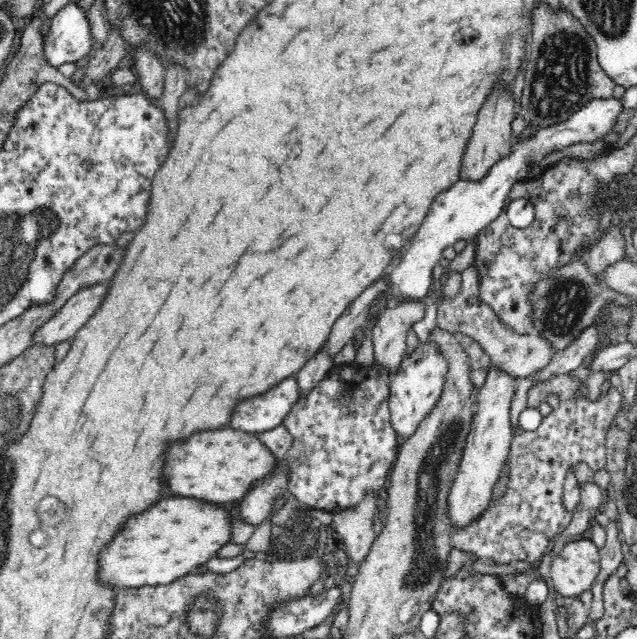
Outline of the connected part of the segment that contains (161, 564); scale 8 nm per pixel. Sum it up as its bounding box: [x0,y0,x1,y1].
[99,497,237,589]

